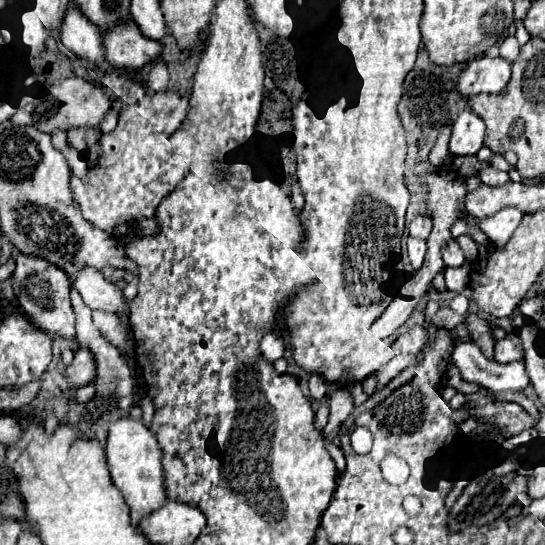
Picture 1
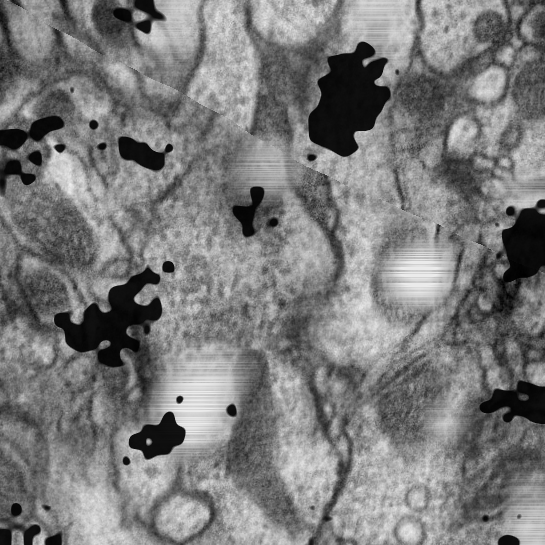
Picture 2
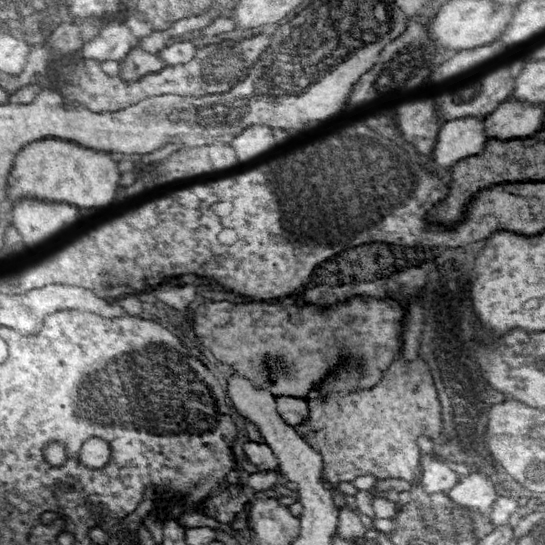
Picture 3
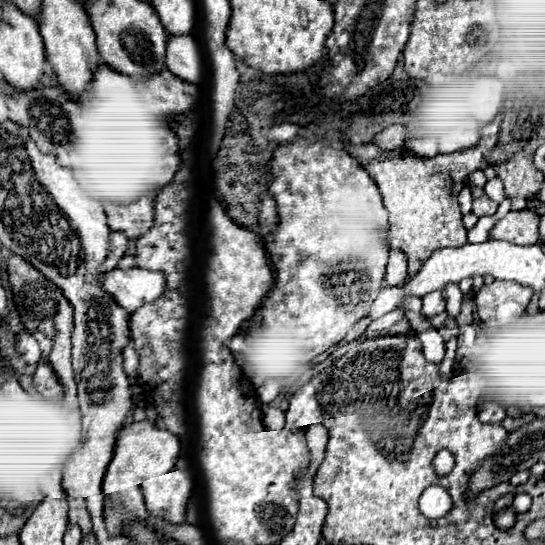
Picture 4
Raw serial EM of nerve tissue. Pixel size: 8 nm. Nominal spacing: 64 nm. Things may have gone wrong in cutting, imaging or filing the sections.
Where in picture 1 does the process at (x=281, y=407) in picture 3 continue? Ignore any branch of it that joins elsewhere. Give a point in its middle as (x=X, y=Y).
(x=420, y=228)

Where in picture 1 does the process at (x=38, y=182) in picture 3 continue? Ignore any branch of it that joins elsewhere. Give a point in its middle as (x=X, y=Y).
(x=135, y=463)

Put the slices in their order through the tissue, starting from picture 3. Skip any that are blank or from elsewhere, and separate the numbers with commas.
3, 4, 2, 1

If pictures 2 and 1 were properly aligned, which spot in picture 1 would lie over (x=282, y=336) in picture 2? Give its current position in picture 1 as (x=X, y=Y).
(x=277, y=342)

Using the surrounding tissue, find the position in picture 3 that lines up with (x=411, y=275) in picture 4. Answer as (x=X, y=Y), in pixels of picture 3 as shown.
(x=290, y=430)

